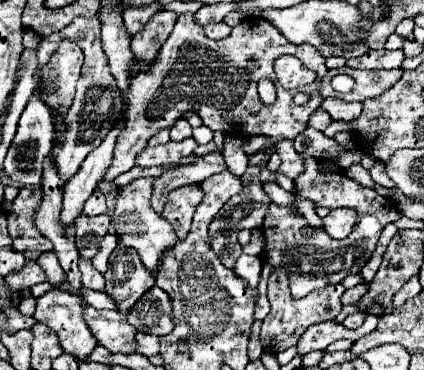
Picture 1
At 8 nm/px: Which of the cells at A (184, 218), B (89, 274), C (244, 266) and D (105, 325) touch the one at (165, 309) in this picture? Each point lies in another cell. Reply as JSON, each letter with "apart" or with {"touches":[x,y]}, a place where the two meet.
{"A":"apart","B":"apart","C":"apart","D":{"touches":[130,323]}}

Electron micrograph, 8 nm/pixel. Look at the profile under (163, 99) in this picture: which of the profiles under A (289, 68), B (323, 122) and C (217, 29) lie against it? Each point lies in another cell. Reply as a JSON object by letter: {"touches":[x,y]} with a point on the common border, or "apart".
{"A":{"touches":[300,62]},"B":{"touches":[311,116]},"C":{"touches":[213,38]}}

